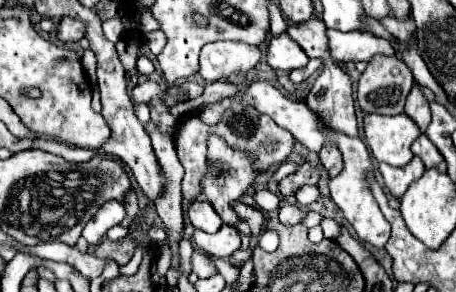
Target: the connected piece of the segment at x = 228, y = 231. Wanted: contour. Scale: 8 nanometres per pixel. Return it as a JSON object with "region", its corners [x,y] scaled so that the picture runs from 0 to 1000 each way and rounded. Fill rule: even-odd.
{"region":[[[489,767],[480,781],[480,795],[471,795],[471,801],[454,801],[454,795],[428,788],[423,829],[428,829],[432,849],[441,849],[458,877],[502,884],[502,877],[511,877],[515,856],[524,856],[529,808],[524,808],[524,788],[520,781]]]}

